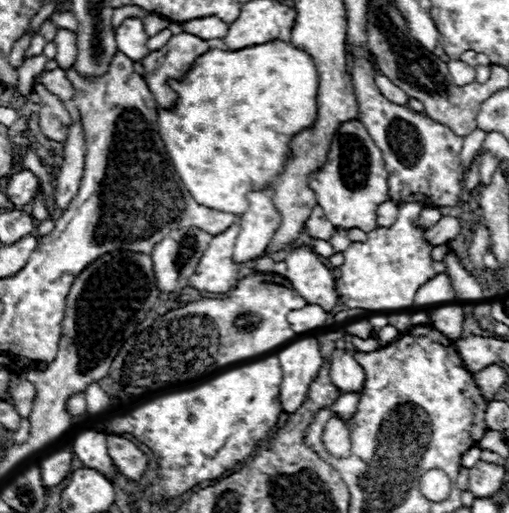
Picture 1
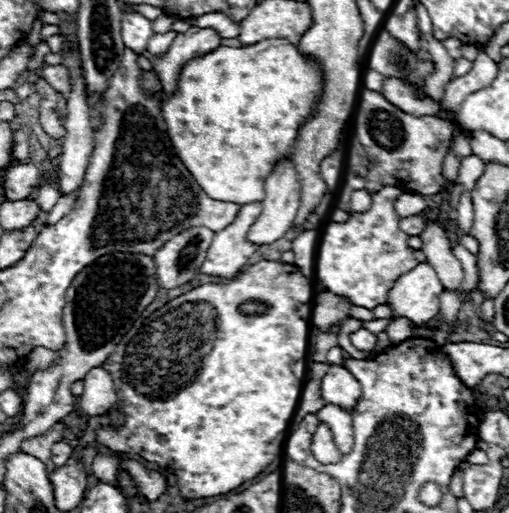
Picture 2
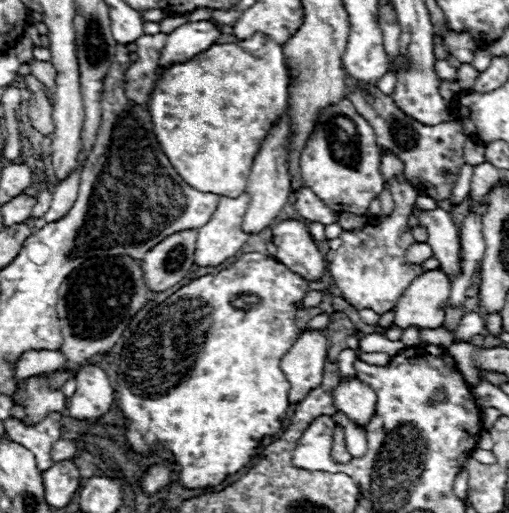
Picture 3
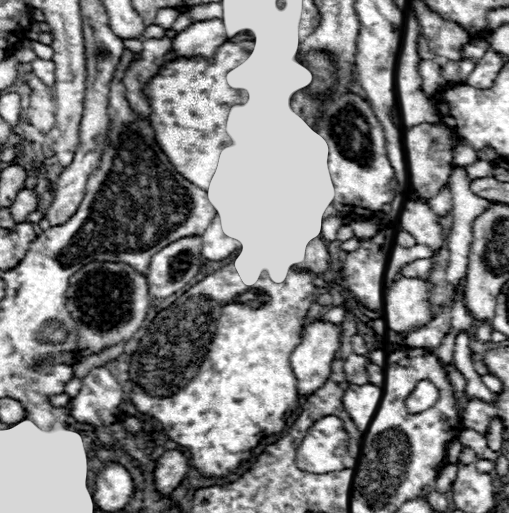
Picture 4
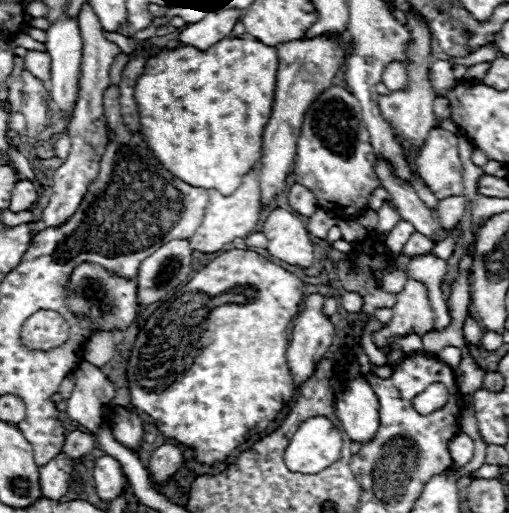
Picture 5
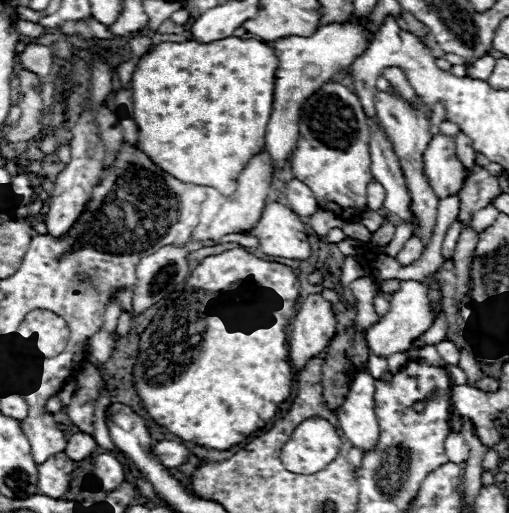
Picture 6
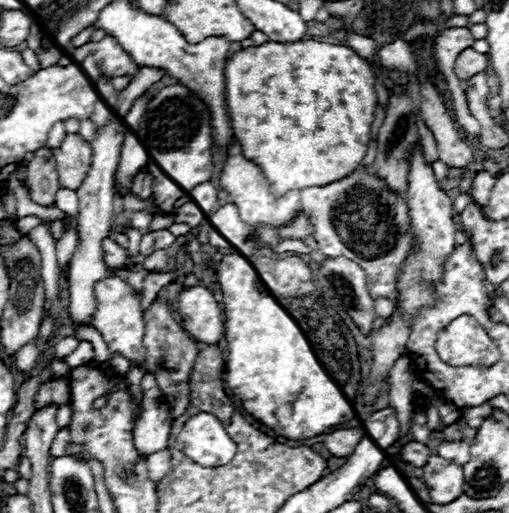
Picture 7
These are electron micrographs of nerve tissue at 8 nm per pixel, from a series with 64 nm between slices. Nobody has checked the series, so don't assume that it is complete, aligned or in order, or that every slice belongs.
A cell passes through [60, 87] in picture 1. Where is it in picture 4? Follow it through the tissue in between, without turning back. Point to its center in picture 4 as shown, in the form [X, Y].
[45, 68]

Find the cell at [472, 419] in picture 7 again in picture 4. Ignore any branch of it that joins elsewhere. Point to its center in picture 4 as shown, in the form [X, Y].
[11, 411]

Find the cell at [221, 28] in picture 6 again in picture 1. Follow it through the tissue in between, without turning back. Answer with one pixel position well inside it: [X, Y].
[182, 50]

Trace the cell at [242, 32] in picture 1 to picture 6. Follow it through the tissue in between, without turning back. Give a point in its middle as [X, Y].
[293, 10]

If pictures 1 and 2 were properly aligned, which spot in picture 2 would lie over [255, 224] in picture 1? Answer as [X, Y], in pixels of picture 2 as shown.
[267, 216]

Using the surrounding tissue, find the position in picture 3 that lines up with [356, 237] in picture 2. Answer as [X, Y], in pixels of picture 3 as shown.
[372, 241]

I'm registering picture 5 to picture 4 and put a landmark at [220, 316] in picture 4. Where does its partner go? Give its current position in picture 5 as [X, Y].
[212, 315]

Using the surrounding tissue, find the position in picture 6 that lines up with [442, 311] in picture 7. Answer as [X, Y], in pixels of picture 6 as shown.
[59, 305]

